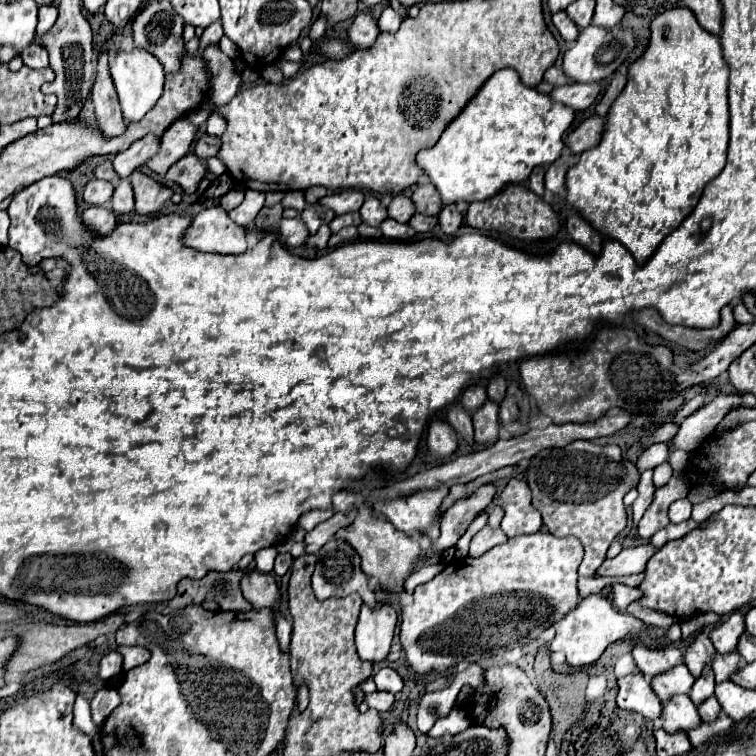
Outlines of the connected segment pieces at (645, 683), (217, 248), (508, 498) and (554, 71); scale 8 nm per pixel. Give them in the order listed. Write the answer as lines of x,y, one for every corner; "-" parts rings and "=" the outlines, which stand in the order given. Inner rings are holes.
627,674
617,678
617,706
629,712
641,712
649,720
659,720
661,700
649,686
649,680
643,674
=
221,206
201,210
191,222
185,244
201,252
243,254
247,250
245,228
235,224
=
509,480
501,492
501,506
505,516
500,527
508,538
533,534
541,530
541,513
531,504
531,490
525,480
=
551,66
551,68
545,72
545,82
551,82
553,86
563,86
563,84
569,84
571,78
567,78
561,68

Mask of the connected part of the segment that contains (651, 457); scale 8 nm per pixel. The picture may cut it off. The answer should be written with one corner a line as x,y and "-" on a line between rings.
665,442
661,444
653,444
643,452
638,459
636,466
640,474
647,469
655,468
664,463
668,457
668,446

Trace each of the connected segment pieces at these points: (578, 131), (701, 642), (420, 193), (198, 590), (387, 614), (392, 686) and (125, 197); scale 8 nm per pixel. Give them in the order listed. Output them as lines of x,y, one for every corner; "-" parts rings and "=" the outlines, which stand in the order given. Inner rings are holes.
591,116
565,138
565,144
571,148
573,154
581,154
593,148
601,140
603,130
605,130
605,120
599,116
=
705,626
705,628
689,642
689,646
683,650
683,664
689,668
689,672
691,672
695,678
701,674
703,666
705,666
707,662
711,662
711,658
715,656
715,648
713,648
713,644
711,644
711,640
709,640
709,632
711,632
711,628
-
687,656
695,656
695,658
687,660
=
423,184
423,186
417,186
415,192
411,194
411,200
417,208
419,214
427,214
427,216
437,216
439,210
443,208
441,204
441,198
439,198
439,192
435,190
433,184
=
229,570
229,572
209,572
201,580
183,578
177,584
177,596
167,602
169,610
179,610
189,604
201,604
203,600
215,600
219,610
251,610
253,606
241,594
241,578
243,570
=
363,604
355,628
359,656
369,662
381,662
389,654
395,624
397,612
391,604
377,604
375,608
=
381,668
373,676
373,682
377,684
377,690
385,690
385,692
391,692
391,694
397,694
403,688
403,680
393,668
=
123,178
119,182
119,186
115,188
113,196
111,196
111,206
115,210
115,214
129,214
135,206
135,200
133,200
133,188
131,188
131,182
127,178

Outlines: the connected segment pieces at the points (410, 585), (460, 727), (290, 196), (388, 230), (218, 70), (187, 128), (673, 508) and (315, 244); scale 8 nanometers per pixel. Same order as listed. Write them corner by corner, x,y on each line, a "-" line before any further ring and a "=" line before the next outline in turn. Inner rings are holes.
421,564
421,566
417,566
417,568
409,574
409,578
405,580
403,590
405,590
407,594
411,594
411,592
415,590
415,586
419,586
419,584
423,584
423,582
429,582
429,580
431,580
433,576
437,576
441,570
443,570
441,564
=
453,708
449,712
447,718
441,718
433,724
433,728
427,732
427,736
431,738
441,738
445,734
457,734
463,732
471,726
471,718
467,716
467,712
463,708
=
287,192
285,198
281,200
281,204
283,204
283,208
295,208
297,212
303,212
307,206
303,192
=
387,218
383,224
381,224
381,230
385,234
385,238
389,240
413,240
417,234
415,230
411,230
409,224
399,224
391,218
=
209,46
205,52
205,60
211,66
211,102
215,106
227,104
237,94
237,84
241,82
241,74
235,72
231,58
227,58
219,46
=
187,120
171,124
161,138
157,154
147,160
147,168
159,176
165,176
169,166
189,152
191,144
195,142
195,134
197,134
197,126
=
675,500
675,502
669,506
669,520
671,520
671,522
689,520
689,518
691,518
691,508
693,508
693,504
691,504
689,500
=
321,226
317,234
313,234
313,236
307,238
307,246
309,246
309,248
315,248
315,250
325,250
329,236
331,236
329,226

